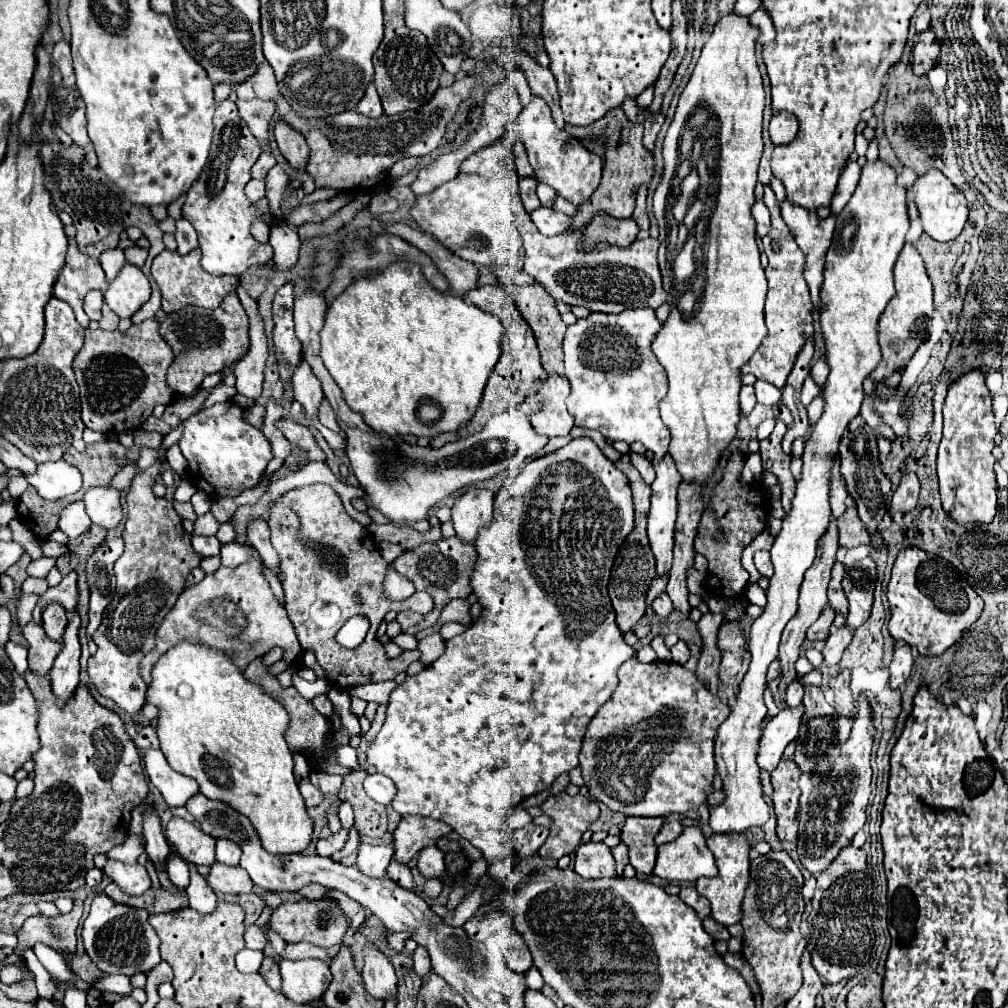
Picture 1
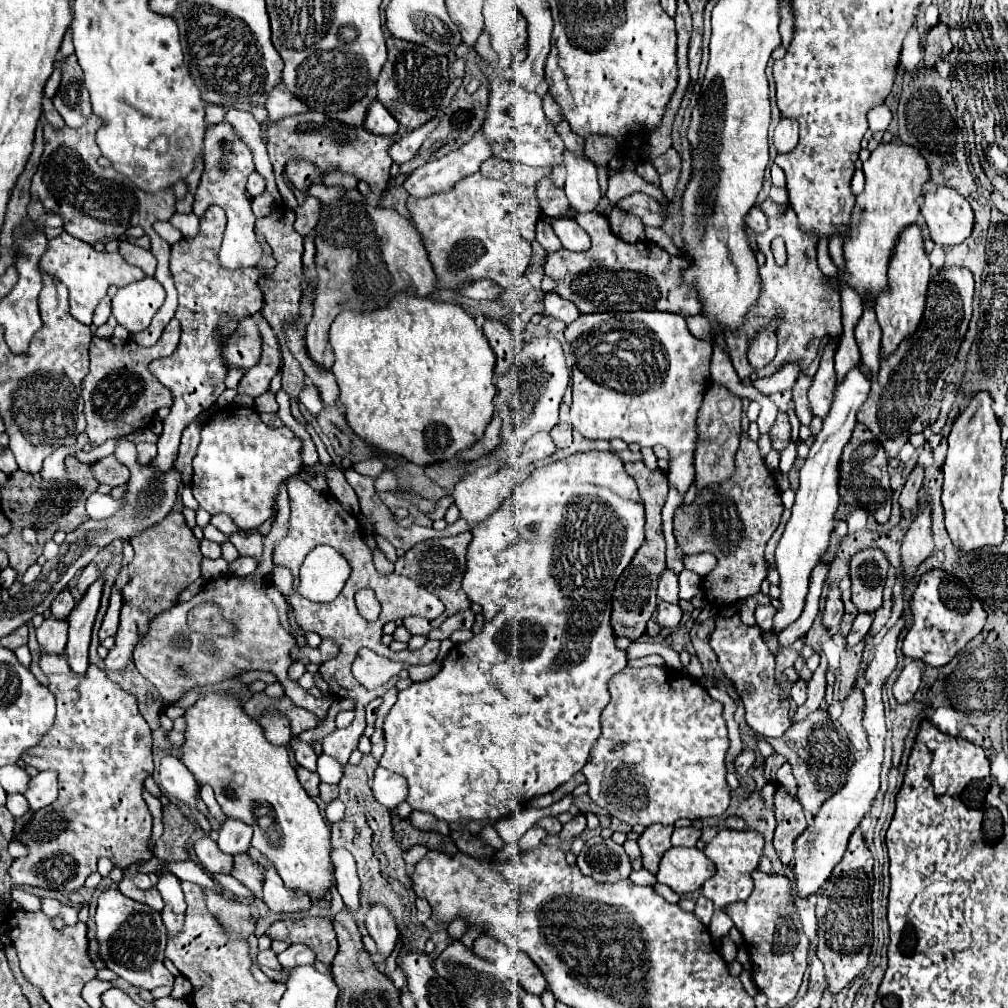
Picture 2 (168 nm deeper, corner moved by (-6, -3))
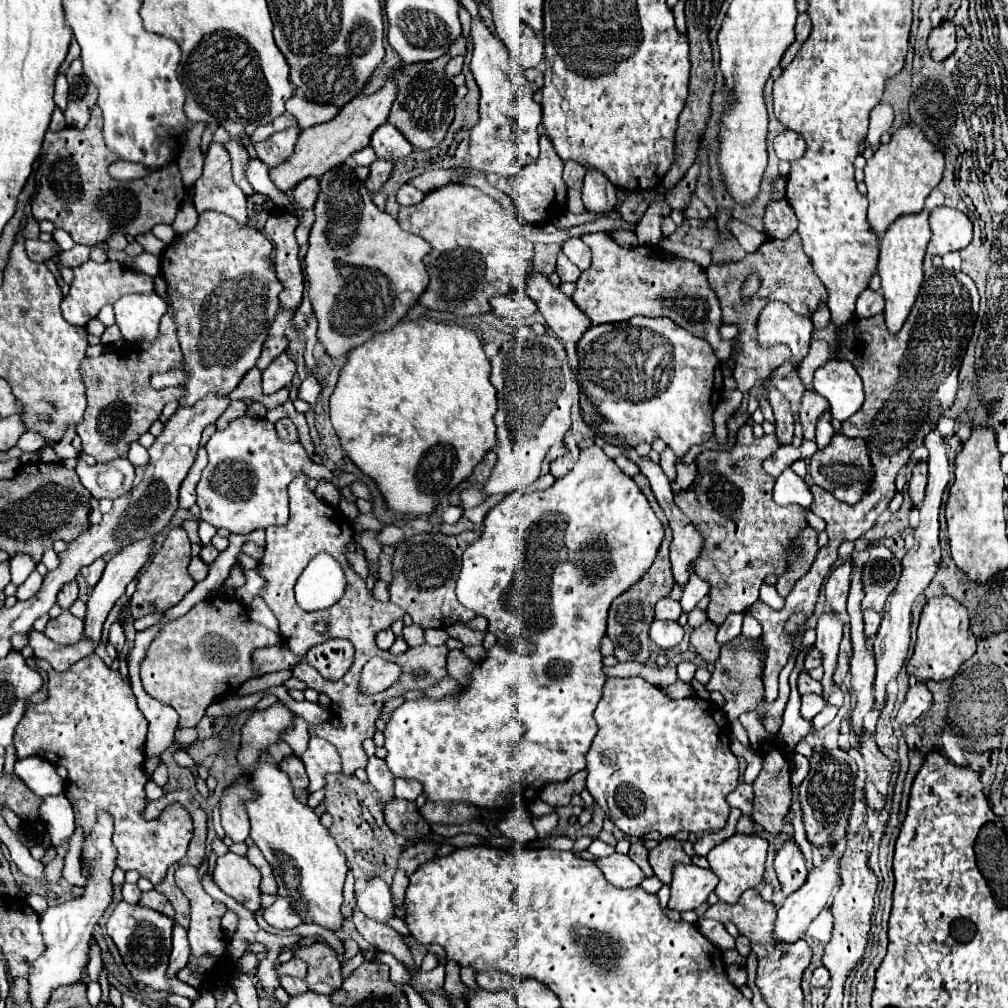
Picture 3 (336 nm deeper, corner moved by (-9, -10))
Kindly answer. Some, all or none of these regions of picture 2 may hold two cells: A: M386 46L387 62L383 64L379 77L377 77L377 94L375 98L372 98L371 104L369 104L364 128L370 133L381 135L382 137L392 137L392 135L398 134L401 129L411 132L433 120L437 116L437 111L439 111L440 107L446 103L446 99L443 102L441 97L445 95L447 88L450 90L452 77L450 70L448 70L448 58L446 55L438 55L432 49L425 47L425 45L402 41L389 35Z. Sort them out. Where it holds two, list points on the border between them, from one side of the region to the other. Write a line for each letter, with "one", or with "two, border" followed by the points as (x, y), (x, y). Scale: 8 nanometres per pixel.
A: two, border (375, 97), (389, 113), (401, 128)

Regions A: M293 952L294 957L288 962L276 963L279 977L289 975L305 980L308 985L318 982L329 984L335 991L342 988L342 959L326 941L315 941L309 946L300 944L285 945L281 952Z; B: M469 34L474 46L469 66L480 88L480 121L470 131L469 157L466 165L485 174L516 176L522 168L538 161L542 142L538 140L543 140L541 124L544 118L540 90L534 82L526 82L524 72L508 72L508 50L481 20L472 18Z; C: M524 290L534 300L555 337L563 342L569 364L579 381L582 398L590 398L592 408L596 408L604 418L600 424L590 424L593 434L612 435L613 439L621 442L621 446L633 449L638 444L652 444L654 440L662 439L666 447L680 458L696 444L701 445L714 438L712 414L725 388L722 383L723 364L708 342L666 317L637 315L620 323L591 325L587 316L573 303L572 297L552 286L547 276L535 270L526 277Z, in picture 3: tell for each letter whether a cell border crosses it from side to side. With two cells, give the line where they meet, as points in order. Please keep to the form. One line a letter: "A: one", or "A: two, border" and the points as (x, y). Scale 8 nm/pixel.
A: two, border (294, 957), (299, 957), (307, 966), (305, 979)
B: one
C: two, border (591, 325), (575, 343), (576, 373)

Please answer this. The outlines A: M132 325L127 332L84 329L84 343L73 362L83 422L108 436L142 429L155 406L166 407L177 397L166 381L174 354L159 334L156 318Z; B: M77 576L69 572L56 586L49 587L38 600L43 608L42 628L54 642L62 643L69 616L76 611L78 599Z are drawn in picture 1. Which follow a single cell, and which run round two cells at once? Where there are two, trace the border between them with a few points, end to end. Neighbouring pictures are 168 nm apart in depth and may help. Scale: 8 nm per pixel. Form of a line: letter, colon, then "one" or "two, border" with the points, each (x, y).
A: one
B: two, border (43, 609), (49, 603), (57, 602), (70, 614)

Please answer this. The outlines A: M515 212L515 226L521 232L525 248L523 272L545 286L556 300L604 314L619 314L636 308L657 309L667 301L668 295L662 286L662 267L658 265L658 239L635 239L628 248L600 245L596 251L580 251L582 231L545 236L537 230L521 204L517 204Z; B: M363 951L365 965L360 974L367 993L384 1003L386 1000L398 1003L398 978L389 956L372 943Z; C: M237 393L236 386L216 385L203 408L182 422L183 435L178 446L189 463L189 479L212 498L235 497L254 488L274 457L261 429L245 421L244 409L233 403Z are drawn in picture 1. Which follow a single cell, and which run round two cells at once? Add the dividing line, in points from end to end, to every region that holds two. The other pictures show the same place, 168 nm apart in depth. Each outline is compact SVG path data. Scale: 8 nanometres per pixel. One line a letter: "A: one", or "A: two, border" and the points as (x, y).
A: one
B: one
C: two, border (231, 401), (219, 401), (202, 409)

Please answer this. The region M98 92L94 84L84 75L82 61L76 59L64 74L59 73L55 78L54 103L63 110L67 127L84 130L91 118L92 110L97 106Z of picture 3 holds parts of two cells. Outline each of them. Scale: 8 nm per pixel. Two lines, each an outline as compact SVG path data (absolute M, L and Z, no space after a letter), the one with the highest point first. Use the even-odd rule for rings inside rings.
M76 59L65 73L65 78L69 84L69 96L66 109L63 110L67 127L75 128L75 130L84 130L91 118L92 110L97 106L98 92L94 84L84 75L82 61Z
M59 73L55 78L54 103L60 110L66 109L69 96L69 84L64 74Z

